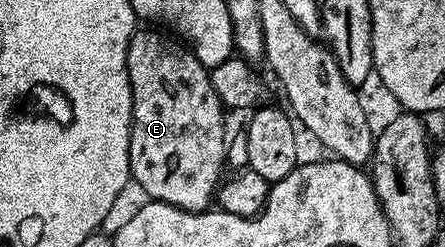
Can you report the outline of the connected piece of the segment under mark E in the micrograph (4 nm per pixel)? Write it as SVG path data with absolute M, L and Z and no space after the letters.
M136 30L127 52L127 74L131 80L131 175L134 184L139 184L150 200L164 201L190 213L201 213L210 206L207 205L210 201L212 204L217 182L225 173L228 143L223 130L225 107L213 91L209 69L198 61L190 48L158 30L152 30Z

